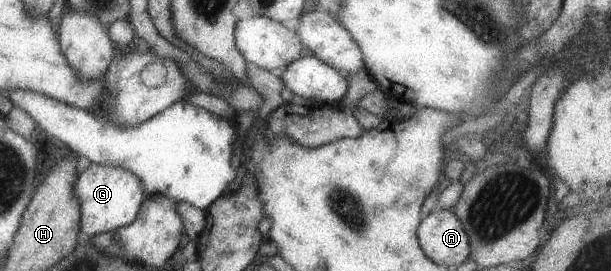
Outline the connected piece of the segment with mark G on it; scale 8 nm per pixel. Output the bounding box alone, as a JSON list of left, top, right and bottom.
[73,162,146,242]

